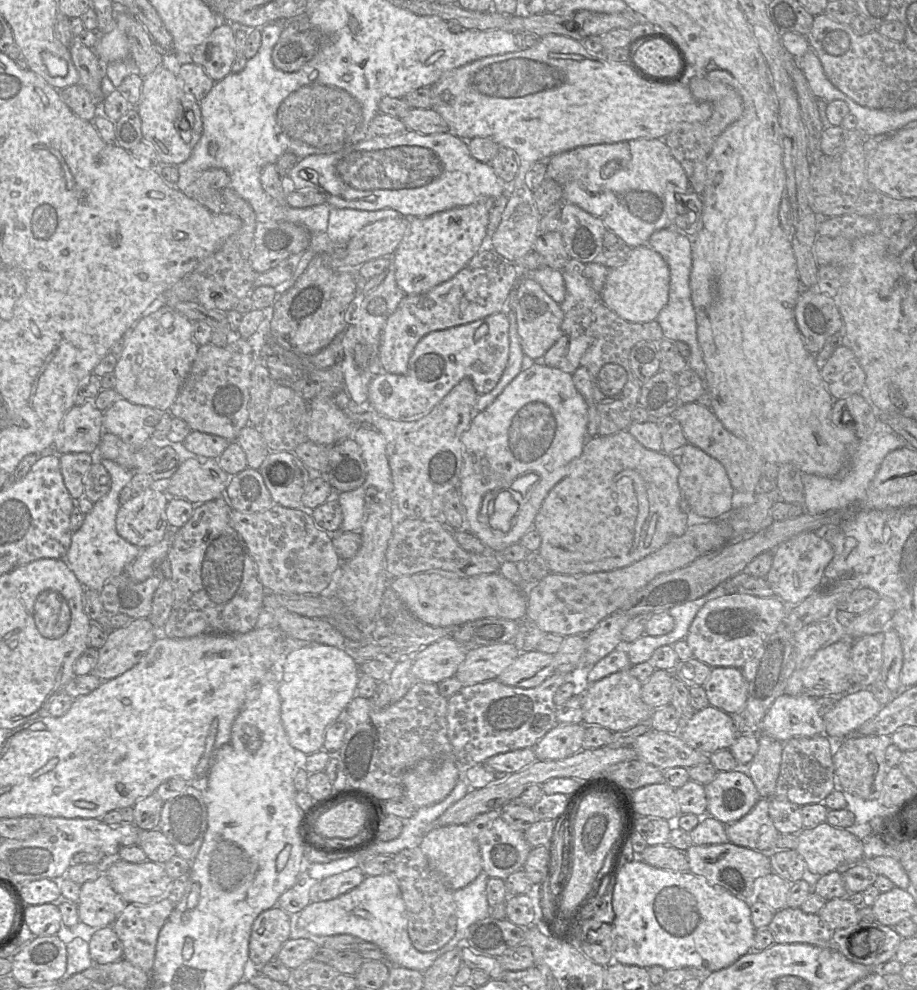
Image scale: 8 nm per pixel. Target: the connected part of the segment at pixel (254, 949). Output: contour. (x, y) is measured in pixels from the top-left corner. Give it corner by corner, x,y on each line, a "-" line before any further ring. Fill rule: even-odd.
278,906
263,911
253,922
249,938
249,959
256,964
274,958
290,935
290,915

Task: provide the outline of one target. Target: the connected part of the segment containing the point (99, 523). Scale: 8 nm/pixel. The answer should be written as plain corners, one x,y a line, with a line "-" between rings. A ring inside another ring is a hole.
96,454
95,457
110,474
110,490
93,504
91,511
85,515
82,526
73,532
65,561
85,589
101,593
103,586
110,579
126,571
127,567
140,555
142,548
123,539
116,530
116,514
120,507
119,495
132,479
134,472

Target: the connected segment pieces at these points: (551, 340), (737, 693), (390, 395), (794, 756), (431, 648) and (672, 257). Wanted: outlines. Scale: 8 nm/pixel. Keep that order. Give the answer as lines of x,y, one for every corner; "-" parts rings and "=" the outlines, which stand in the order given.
522,277
515,295
514,310
525,356
534,361
541,361
561,336
563,312
560,304
555,302
534,279
=
714,667
702,686
709,705
730,715
738,713
746,704
747,684
740,668
=
498,312
468,324
430,332
415,346
405,374
384,372
371,380
369,405
388,418
412,421
428,414
463,379
470,379
479,395
489,393
508,363
509,327
508,316
=
825,734
792,738
784,743
775,797
799,806
822,803
835,790
833,752
836,742
=
444,637
422,648
414,655
412,673
415,680
438,684
454,676
468,651
452,637
=
672,228
655,231
647,245
658,252
667,262
670,269
669,299
656,321
659,323
663,337
684,342
690,349
688,368
702,379
706,376
706,365
697,339
696,313
691,300
690,273
692,268
692,240

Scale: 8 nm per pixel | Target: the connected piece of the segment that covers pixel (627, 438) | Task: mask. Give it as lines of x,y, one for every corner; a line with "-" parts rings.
628,430
607,436
596,435
588,438
582,454
572,463
568,475
549,491
534,520
534,527
541,536
541,545
538,552
546,560
550,572
579,575
622,568
658,550
671,539
682,535
689,526
689,510
684,509
684,501
678,485
679,472
679,467
674,463
670,455
662,451
656,452
645,448

